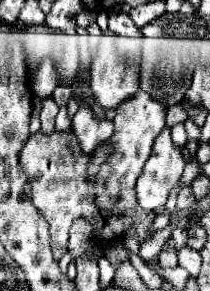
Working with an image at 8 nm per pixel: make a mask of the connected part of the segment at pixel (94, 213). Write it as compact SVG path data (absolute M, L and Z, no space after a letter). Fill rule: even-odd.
M141 90L123 104L119 104L115 116L115 132L111 136L113 154L99 168L95 178L87 176L85 166L89 162L89 156L81 152L75 136L67 132L55 132L51 136L37 132L29 136L19 154L19 166L27 174L27 180L31 184L33 206L49 222L53 256L57 260L67 252L69 228L73 218L79 216L87 218L93 224L93 232L99 240L115 240L123 236L131 226L137 228L137 236L141 242L149 238L149 226L155 214L143 210L137 204L135 180L151 154L153 140L165 128L165 112L167 108L163 104L159 104L147 92Z

